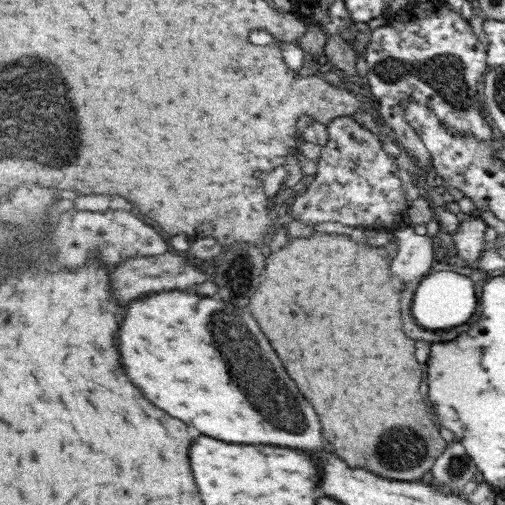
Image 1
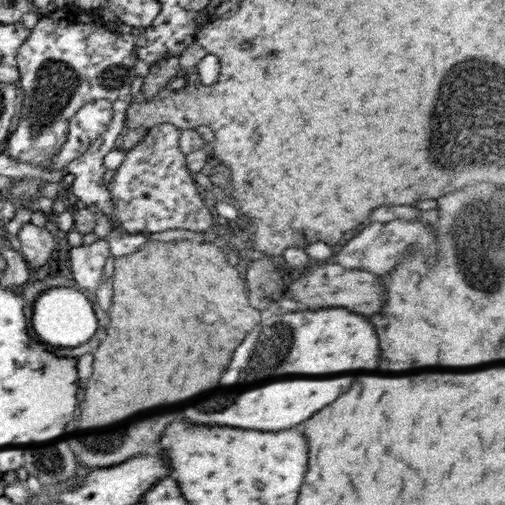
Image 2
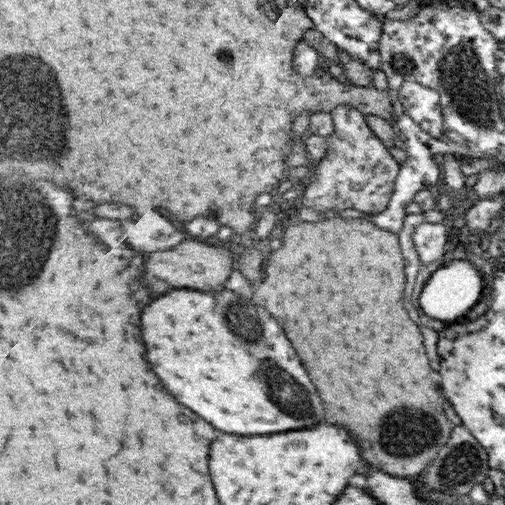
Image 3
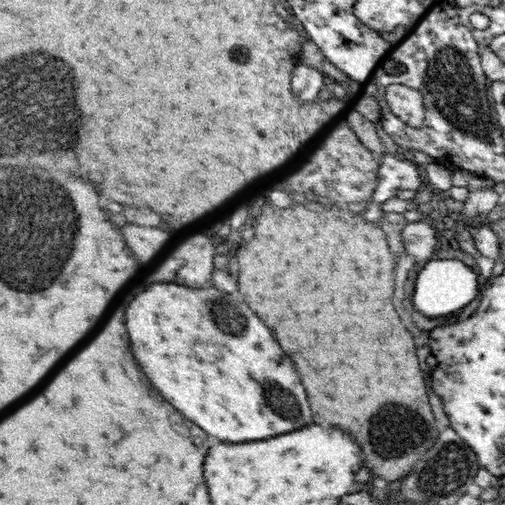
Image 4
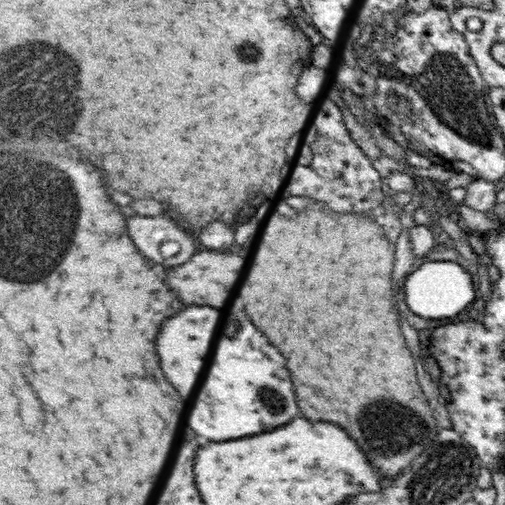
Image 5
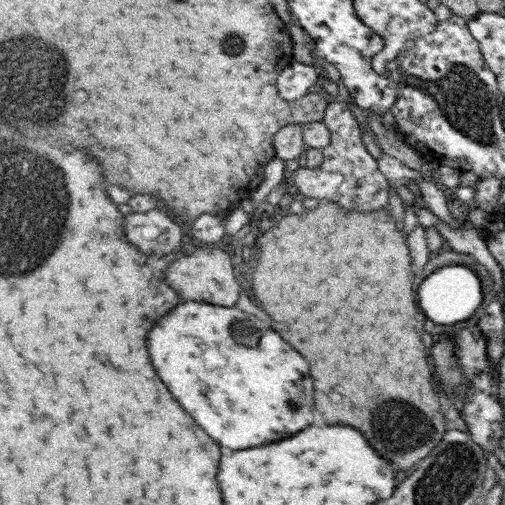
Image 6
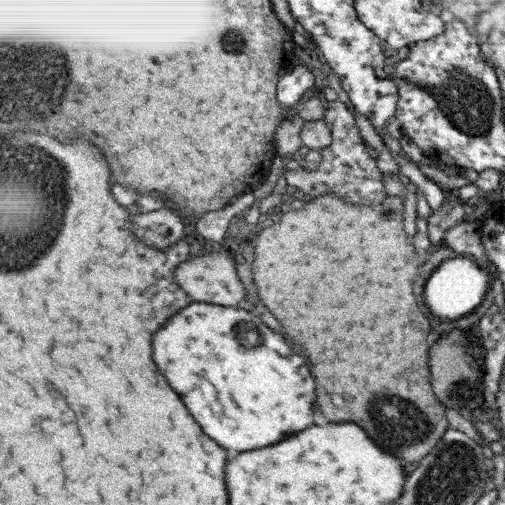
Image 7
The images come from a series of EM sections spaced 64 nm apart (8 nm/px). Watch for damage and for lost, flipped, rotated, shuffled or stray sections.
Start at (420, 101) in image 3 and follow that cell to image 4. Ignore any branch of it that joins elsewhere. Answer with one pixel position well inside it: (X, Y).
(408, 104)

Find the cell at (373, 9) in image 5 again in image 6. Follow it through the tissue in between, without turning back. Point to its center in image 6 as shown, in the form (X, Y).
(389, 4)

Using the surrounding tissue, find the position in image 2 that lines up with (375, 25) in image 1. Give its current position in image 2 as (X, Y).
(130, 31)

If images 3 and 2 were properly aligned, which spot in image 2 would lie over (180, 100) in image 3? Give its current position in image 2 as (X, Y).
(318, 99)

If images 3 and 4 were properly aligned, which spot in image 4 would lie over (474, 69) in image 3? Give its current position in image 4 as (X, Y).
(459, 69)

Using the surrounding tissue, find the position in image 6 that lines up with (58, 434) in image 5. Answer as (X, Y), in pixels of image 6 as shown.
(44, 429)

